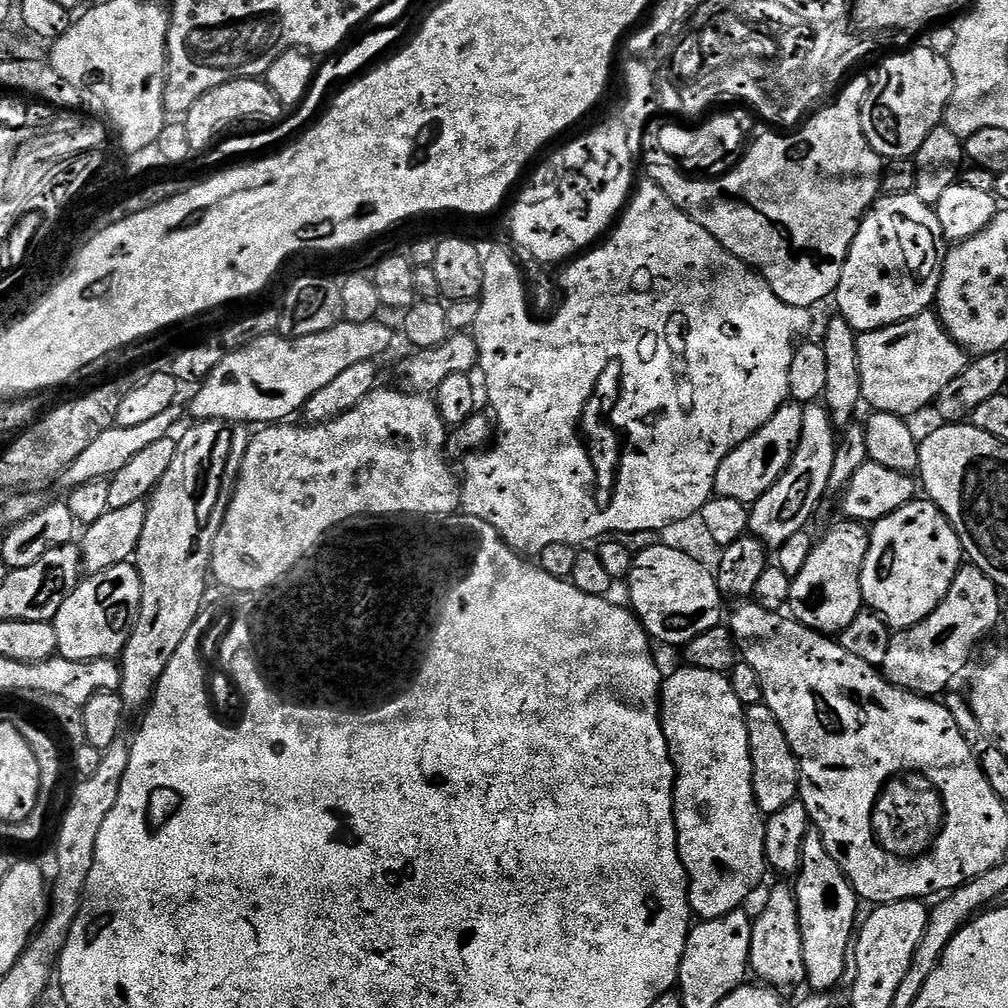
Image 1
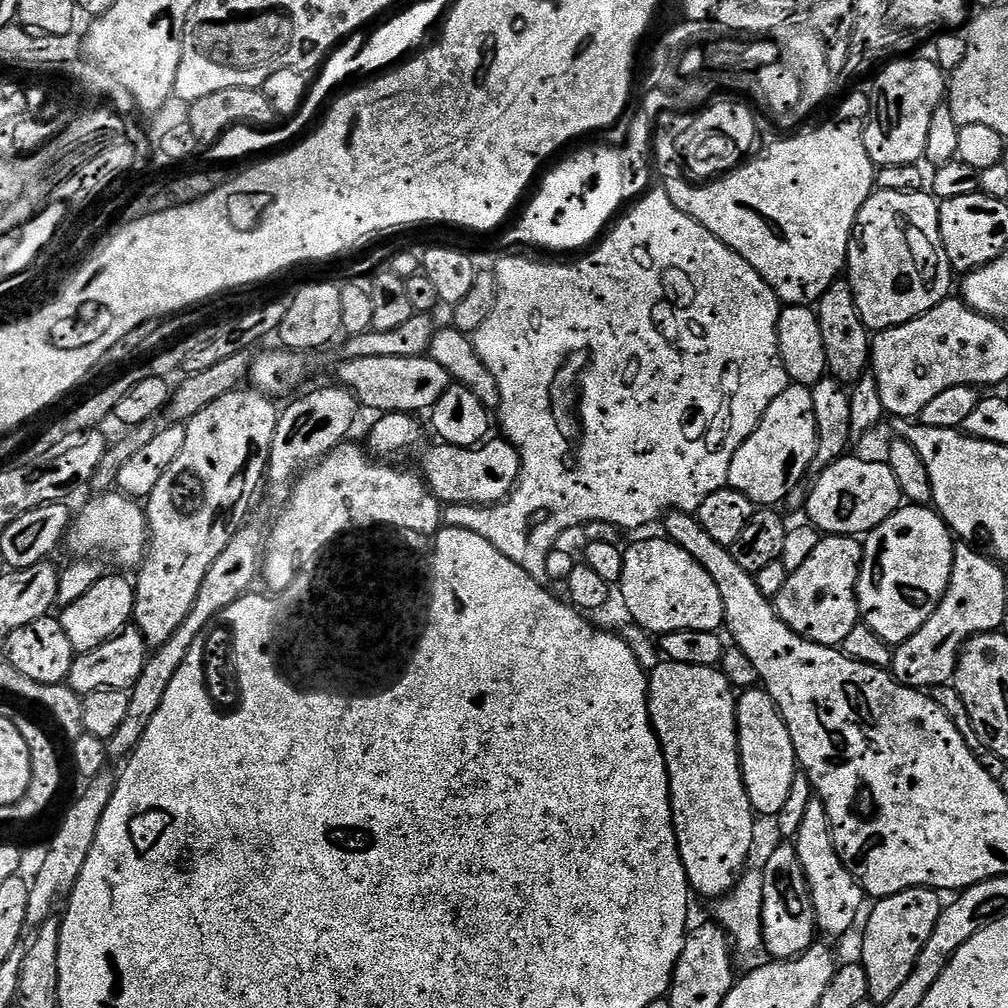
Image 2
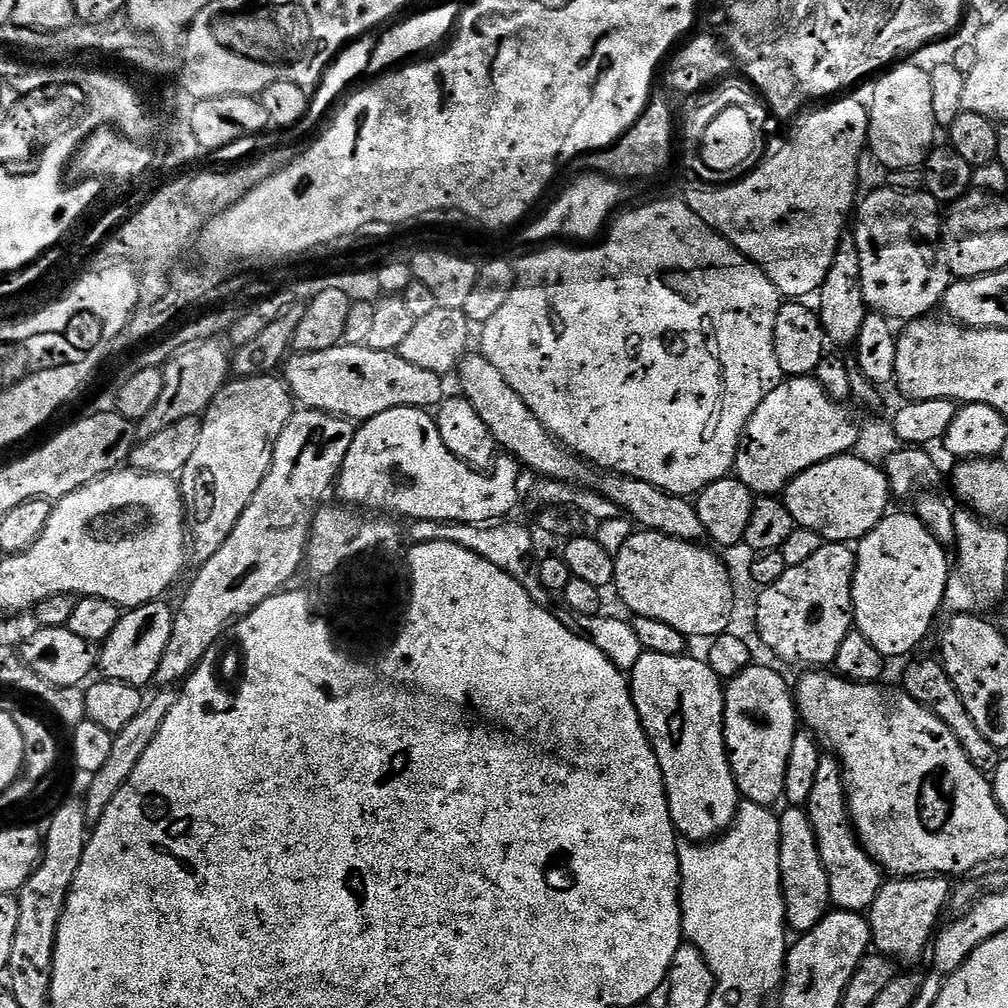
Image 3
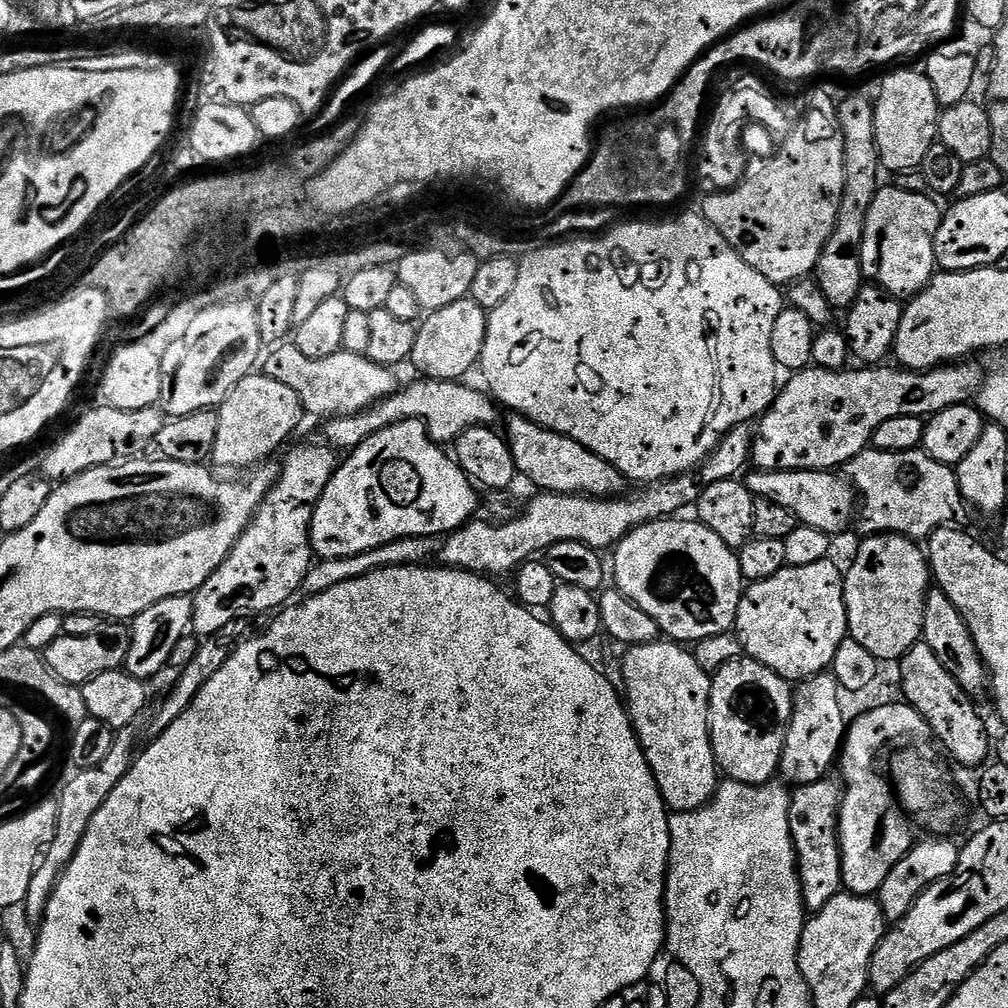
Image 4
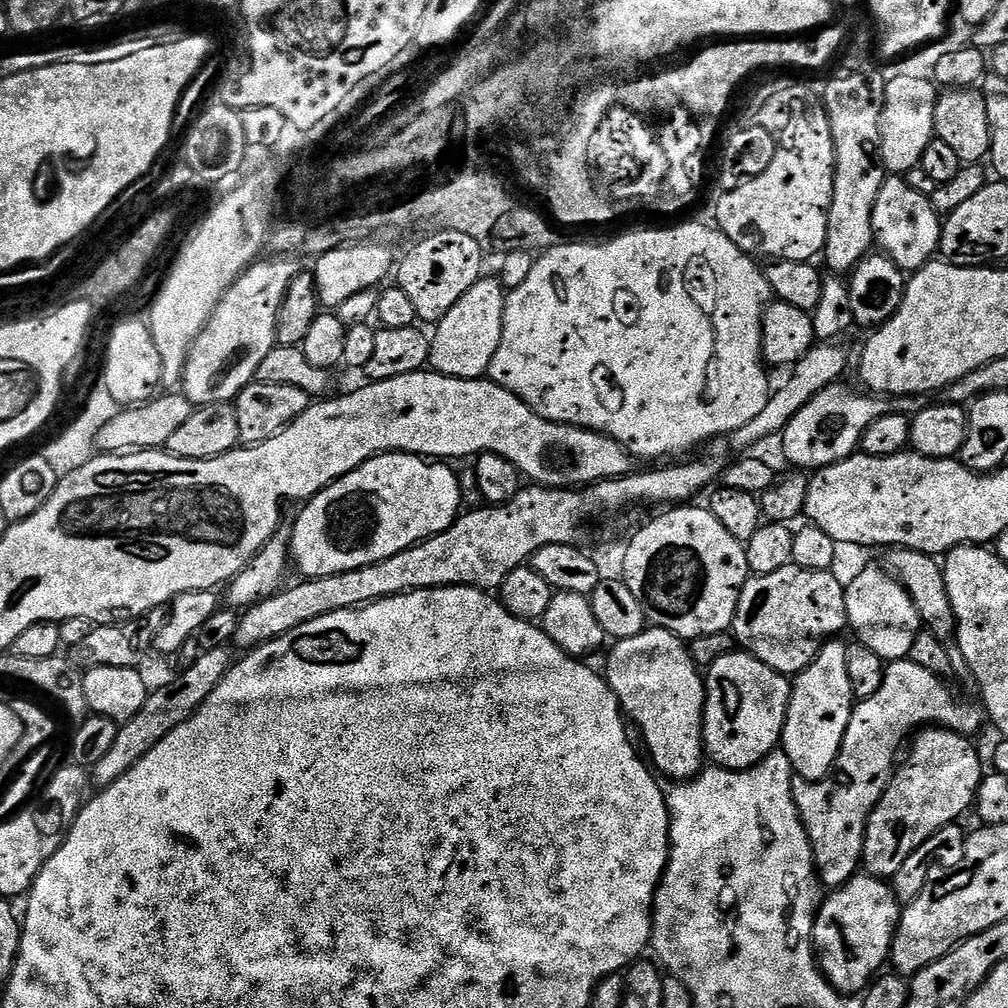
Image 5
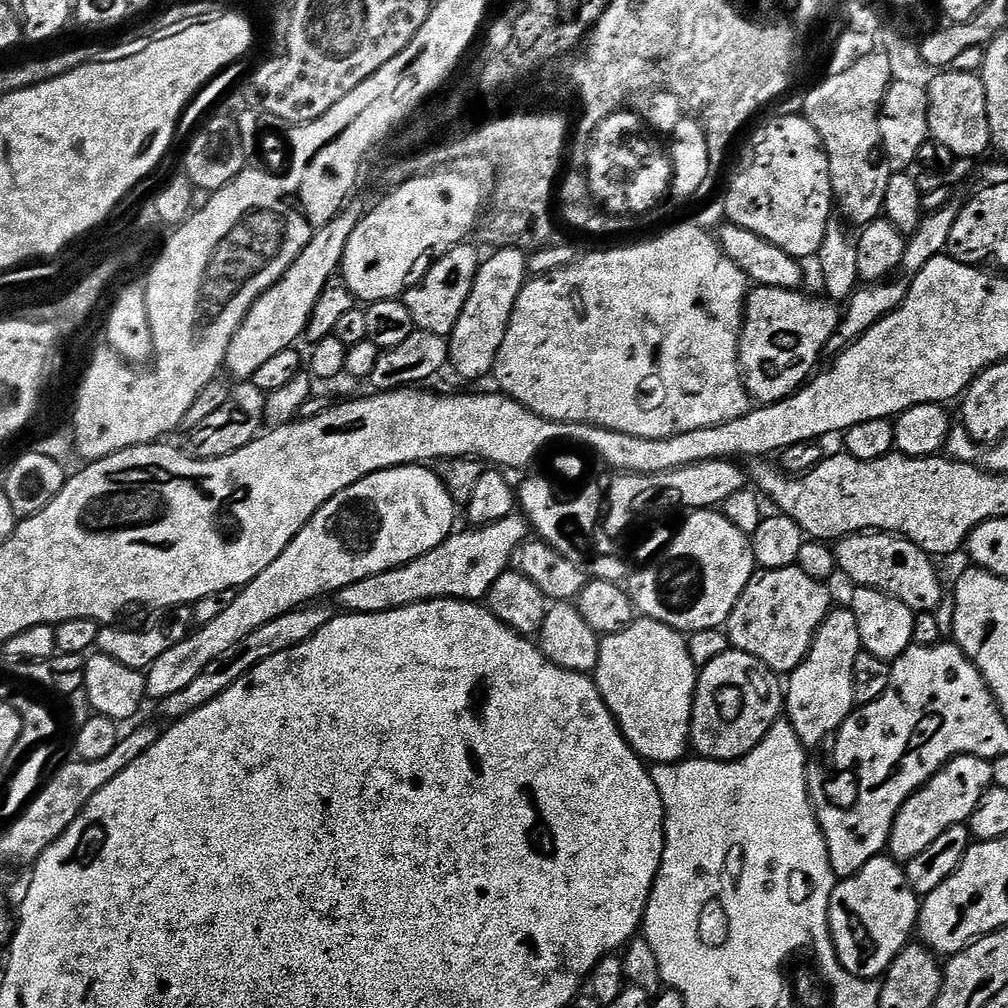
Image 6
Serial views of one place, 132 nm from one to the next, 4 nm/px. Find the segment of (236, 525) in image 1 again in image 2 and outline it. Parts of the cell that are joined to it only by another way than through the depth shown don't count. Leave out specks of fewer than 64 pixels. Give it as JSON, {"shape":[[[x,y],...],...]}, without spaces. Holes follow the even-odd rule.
{"shape":[[[352,443],[339,444],[329,456],[313,464],[291,485],[287,493],[288,505],[273,522],[272,533],[269,536],[267,533],[266,536],[266,576],[268,572],[269,593],[275,594],[286,590],[290,582],[294,582],[294,578],[300,573],[302,565],[310,563],[314,557],[320,555],[321,544],[324,544],[333,533],[355,520],[360,519],[362,522],[388,520],[389,523],[420,529],[422,536],[435,536],[439,533],[442,527],[442,504],[432,495],[427,483],[417,473],[416,477],[414,473],[407,472],[404,468],[391,468],[388,462],[377,462],[363,447],[360,449],[358,445]]]}

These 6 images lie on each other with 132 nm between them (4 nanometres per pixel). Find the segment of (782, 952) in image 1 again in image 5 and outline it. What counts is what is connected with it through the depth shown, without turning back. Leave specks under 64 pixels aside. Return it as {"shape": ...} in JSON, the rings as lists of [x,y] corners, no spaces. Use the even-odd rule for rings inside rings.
{"shape":[[[910,658],[891,661],[885,667],[878,691],[853,707],[850,726],[846,726],[831,774],[824,780],[793,779],[796,809],[816,859],[816,875],[825,889],[838,889],[861,871],[868,819],[890,786],[901,759],[900,747],[904,739],[906,744],[914,730],[925,726],[973,734],[986,724],[981,705],[959,700],[944,679],[941,673],[918,666],[918,662]]]}

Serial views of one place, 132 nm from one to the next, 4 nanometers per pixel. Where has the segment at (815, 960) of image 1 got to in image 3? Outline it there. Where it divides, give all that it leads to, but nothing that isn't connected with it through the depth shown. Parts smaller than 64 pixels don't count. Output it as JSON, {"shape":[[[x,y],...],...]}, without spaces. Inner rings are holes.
{"shape":[[[831,754],[820,757],[806,811],[818,838],[818,854],[822,854],[826,878],[830,880],[831,907],[841,912],[867,913],[880,893],[882,869],[861,846],[860,838],[852,826],[852,816],[848,813],[848,794],[844,790],[844,772],[839,760]]]}

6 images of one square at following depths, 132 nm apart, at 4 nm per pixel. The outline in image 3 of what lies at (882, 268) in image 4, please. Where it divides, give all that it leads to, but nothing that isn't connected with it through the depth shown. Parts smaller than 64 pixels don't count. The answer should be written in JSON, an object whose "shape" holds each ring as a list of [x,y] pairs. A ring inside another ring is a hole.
{"shape":[[[887,186],[881,188],[881,192],[872,192],[865,200],[863,197],[854,212],[858,258],[862,258],[862,294],[871,311],[881,312],[893,322],[911,322],[927,317],[931,313],[928,311],[943,301],[946,290],[954,282],[946,260],[935,247],[932,249],[928,245],[936,246],[941,243],[942,216],[936,213],[936,199],[923,190],[897,192],[896,189]]]}

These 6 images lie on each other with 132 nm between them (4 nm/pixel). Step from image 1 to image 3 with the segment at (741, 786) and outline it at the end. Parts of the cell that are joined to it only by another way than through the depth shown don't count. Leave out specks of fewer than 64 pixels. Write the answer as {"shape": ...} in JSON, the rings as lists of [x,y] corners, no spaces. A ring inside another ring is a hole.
{"shape":[[[643,651],[637,665],[631,670],[630,683],[632,685],[632,697],[634,706],[638,710],[638,718],[648,735],[648,741],[652,743],[654,754],[658,758],[658,766],[662,766],[662,778],[664,779],[664,789],[668,795],[668,805],[670,806],[670,818],[674,822],[677,833],[688,842],[707,842],[716,839],[717,836],[728,831],[736,821],[736,812],[741,806],[742,797],[736,779],[732,773],[732,767],[728,761],[728,747],[724,737],[724,690],[725,681],[721,680],[714,670],[703,660],[695,660],[692,654],[683,656],[671,656],[670,654],[654,654],[653,652]]]}

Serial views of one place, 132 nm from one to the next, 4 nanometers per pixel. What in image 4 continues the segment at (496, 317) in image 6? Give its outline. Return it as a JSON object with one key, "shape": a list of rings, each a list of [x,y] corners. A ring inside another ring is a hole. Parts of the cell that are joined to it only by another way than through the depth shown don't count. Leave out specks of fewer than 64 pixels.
{"shape":[[[471,298],[459,300],[436,312],[428,312],[416,333],[411,367],[416,367],[420,371],[417,373],[429,380],[463,381],[467,377],[464,375],[479,365],[487,334],[488,312]]]}

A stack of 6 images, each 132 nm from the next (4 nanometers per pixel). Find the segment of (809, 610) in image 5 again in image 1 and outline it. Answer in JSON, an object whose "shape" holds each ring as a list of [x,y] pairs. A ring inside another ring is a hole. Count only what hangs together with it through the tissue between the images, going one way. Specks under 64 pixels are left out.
{"shape":[[[840,518],[840,521],[825,534],[817,539],[810,550],[810,558],[806,558],[806,566],[797,576],[792,577],[790,586],[790,598],[788,599],[787,611],[792,619],[815,632],[825,634],[838,634],[854,622],[854,618],[865,607],[864,595],[862,594],[862,566],[866,562],[866,554],[870,550],[870,538],[872,533],[867,523],[858,520]]]}

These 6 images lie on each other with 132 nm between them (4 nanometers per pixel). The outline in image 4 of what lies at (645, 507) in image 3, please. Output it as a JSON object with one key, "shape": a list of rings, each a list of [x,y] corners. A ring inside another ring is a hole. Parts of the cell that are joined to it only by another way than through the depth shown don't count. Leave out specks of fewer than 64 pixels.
{"shape":[[[509,415],[505,430],[510,450],[514,454],[517,473],[524,476],[541,493],[557,492],[559,496],[595,496],[620,498],[625,495],[626,478],[606,458],[586,450],[574,438],[552,432],[526,416]]]}

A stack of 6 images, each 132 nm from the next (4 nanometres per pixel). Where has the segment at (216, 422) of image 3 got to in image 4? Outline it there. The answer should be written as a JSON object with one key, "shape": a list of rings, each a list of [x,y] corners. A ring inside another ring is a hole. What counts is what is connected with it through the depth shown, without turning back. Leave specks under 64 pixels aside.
{"shape":[[[249,374],[230,390],[230,394],[220,403],[218,409],[218,439],[214,442],[211,463],[221,464],[224,468],[244,468],[251,470],[272,458],[272,455],[292,436],[292,431],[306,420],[306,413],[298,394],[285,386],[283,382],[274,382],[274,378],[263,374]]]}

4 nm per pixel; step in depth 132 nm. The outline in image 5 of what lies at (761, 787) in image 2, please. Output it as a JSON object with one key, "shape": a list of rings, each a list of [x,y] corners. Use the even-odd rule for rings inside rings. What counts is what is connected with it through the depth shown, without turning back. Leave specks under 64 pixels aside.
{"shape":[[[737,650],[726,654],[726,658],[718,658],[718,662],[714,662],[714,666],[706,669],[706,691],[704,694],[704,751],[707,759],[713,765],[719,766],[730,772],[744,772],[747,768],[753,768],[758,762],[762,762],[771,752],[777,751],[778,745],[781,743],[784,735],[784,723],[786,722],[786,714],[788,713],[788,703],[792,700],[792,684],[789,677],[780,675],[770,666],[766,666],[756,656],[750,656],[743,650]]]}

